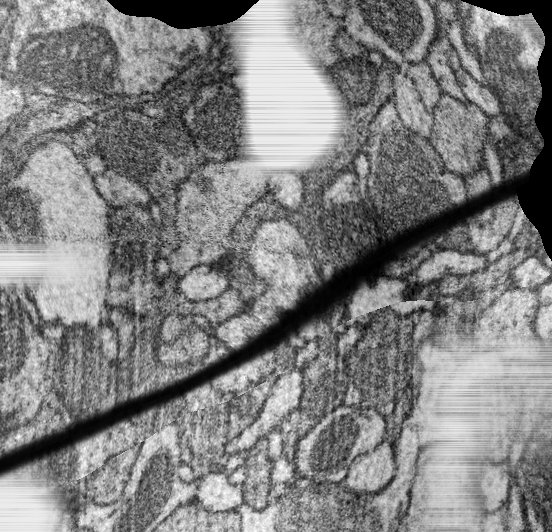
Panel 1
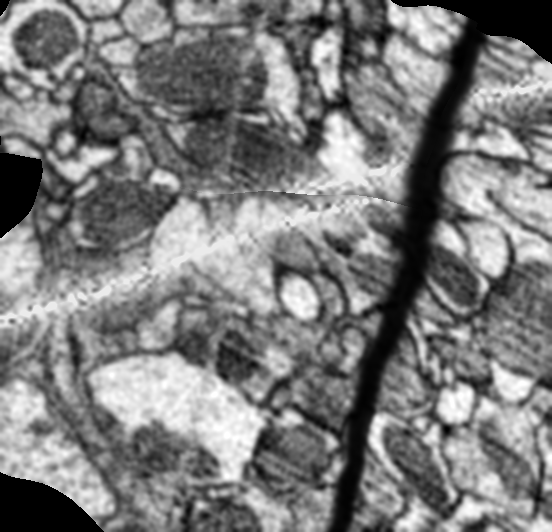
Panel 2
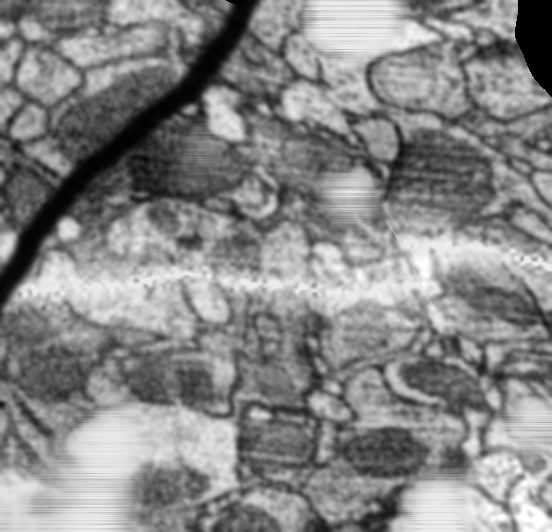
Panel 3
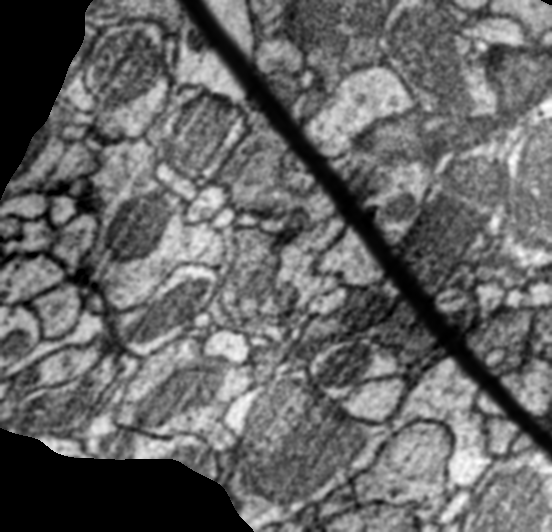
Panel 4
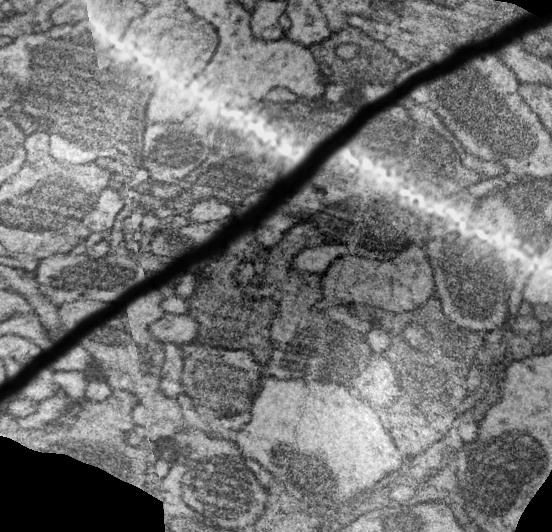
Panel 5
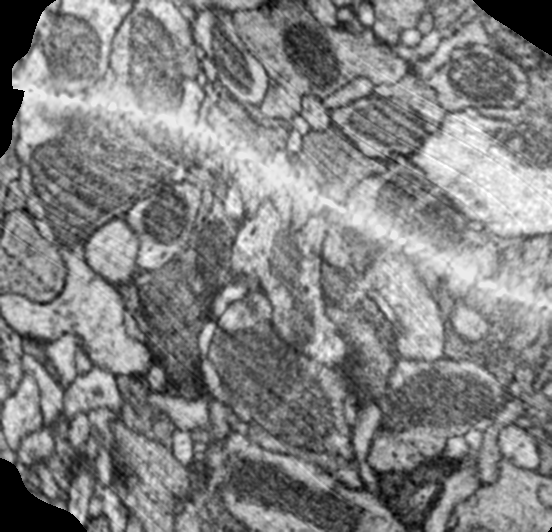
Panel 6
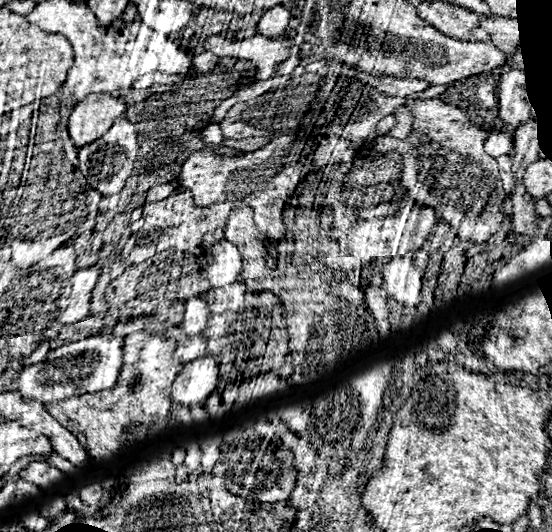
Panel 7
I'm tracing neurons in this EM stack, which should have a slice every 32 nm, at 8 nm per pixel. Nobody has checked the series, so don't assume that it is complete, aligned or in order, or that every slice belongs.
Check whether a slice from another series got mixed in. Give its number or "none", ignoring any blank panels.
none

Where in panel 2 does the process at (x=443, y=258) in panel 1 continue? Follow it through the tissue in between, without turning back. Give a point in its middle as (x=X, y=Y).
(x=326, y=56)

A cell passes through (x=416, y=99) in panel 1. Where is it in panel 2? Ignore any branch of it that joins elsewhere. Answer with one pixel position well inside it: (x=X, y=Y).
(x=125, y=51)

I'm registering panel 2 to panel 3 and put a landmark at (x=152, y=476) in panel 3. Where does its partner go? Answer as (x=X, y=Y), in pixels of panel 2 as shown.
(x=159, y=439)

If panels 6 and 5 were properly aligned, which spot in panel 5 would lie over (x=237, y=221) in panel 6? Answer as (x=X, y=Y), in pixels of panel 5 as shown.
(x=230, y=208)

